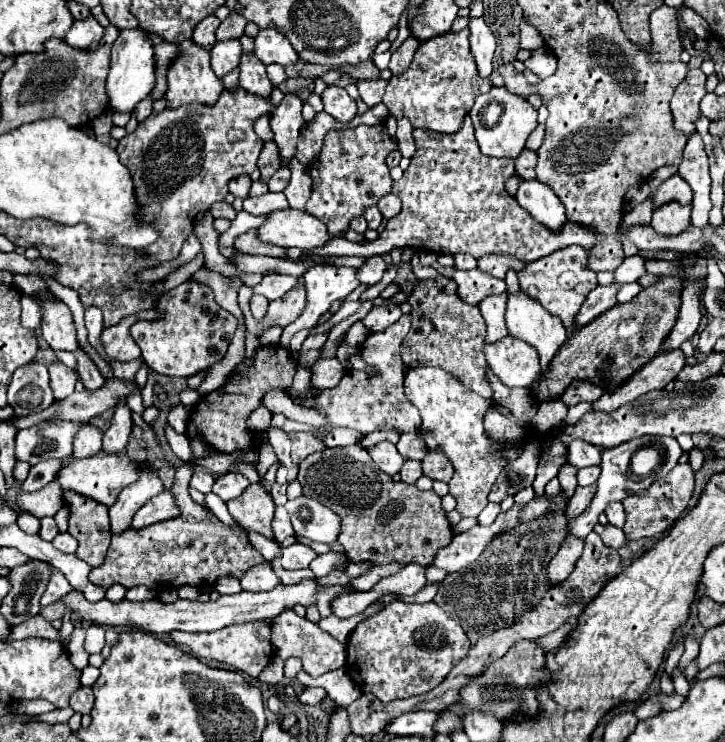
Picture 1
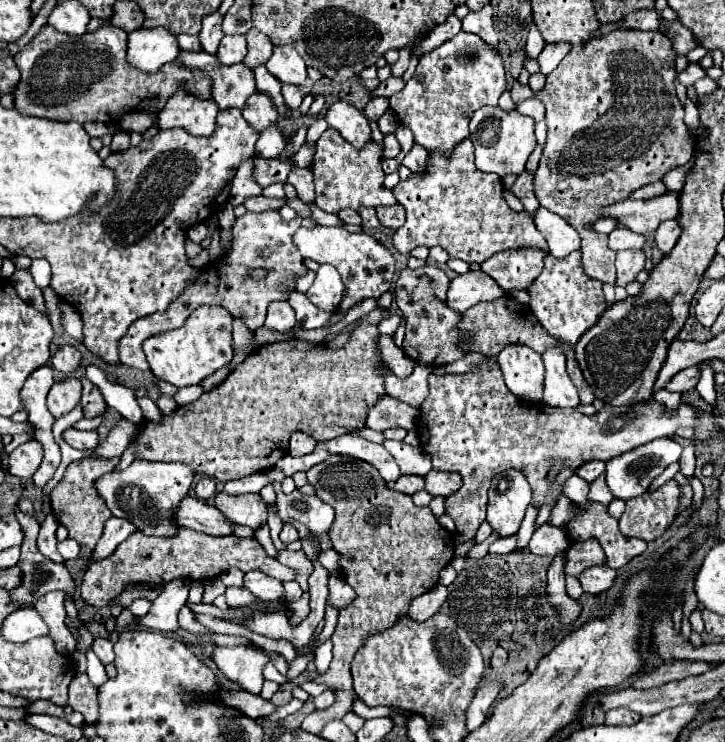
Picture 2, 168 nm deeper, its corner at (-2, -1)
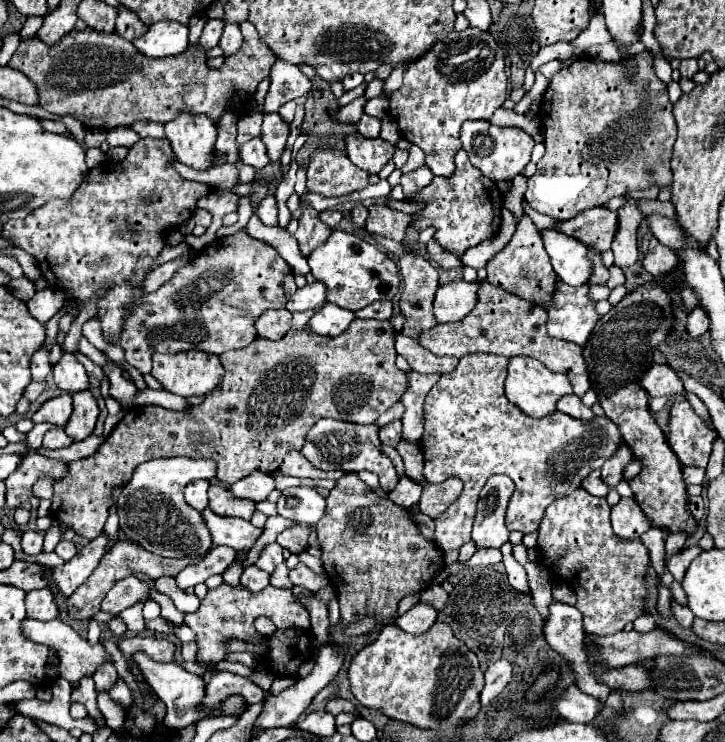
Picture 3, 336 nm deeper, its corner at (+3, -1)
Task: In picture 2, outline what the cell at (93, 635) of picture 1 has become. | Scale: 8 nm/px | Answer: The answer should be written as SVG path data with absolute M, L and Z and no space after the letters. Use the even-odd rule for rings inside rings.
M95 639L95 641L93 641L93 649L95 649L95 655L99 657L99 661L101 661L103 665L113 663L115 653L113 653L113 643L111 643L109 639Z

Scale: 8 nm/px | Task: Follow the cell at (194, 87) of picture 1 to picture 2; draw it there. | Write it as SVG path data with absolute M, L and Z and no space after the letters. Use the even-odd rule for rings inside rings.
M177 93L169 99L165 113L159 113L159 127L173 129L181 127L191 135L209 135L215 131L215 117L219 109L215 101L197 101L187 93Z

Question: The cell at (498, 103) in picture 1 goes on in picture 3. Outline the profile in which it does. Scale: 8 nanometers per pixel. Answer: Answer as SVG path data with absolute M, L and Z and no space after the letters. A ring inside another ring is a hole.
M486 119L464 121L460 131L460 141L464 151L468 153L470 163L494 183L514 179L518 173L522 173L530 161L530 153L534 147L534 139L526 131L518 127L498 127Z

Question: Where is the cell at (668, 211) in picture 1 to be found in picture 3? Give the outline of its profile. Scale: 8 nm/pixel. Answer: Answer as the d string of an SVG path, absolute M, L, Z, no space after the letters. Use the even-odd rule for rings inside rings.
M652 237L642 265L652 277L662 277L676 267L676 261L678 261L676 253L672 253L672 249L668 249L668 245L660 245L660 241L656 241L656 237Z

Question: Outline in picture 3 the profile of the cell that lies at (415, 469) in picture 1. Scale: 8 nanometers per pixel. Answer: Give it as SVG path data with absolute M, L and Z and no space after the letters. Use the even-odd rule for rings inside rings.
M402 475L400 481L398 481L398 485L396 485L396 489L392 489L392 491L388 493L388 497L390 497L396 505L408 509L410 505L418 503L420 493L422 493L422 485L420 485L418 481L414 481L414 479Z

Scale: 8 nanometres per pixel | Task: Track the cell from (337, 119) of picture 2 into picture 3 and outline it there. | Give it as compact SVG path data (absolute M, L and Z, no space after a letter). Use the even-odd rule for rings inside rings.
M352 133L346 135L344 141L350 161L356 167L366 169L368 173L380 173L380 169L390 161L394 153L394 147L382 141L380 137L370 139L370 137L360 137L360 133Z

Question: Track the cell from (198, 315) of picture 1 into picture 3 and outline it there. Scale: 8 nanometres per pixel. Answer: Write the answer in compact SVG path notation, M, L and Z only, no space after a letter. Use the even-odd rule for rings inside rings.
M204 351L156 353L152 363L152 375L164 389L182 397L210 393L224 375L220 357Z

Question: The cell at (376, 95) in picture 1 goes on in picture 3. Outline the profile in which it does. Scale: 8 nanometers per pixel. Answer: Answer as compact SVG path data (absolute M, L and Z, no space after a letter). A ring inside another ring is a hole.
M364 113L364 115L360 117L360 121L358 121L358 131L360 131L364 137L378 137L378 133L380 133L380 119Z

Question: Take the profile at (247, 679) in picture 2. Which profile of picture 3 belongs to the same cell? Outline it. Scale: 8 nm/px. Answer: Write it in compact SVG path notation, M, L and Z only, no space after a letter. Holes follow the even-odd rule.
M218 671L216 675L212 675L212 679L206 687L206 699L204 699L202 707L216 711L216 709L220 709L222 699L226 699L228 695L242 695L246 699L246 703L252 705L264 697L264 691L246 677L240 677L230 671Z

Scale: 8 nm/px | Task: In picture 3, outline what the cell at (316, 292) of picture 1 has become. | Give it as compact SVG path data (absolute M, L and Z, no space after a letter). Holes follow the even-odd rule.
M314 281L310 285L304 285L302 289L298 289L292 299L286 303L288 311L308 311L308 309L316 309L326 301L326 289L324 283Z

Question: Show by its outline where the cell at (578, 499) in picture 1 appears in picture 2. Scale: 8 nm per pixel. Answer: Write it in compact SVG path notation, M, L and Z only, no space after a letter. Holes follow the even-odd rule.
M605 473L591 483L589 497L593 497L593 501L601 501L603 505L609 505L613 501L613 493L611 493L611 489L605 483Z

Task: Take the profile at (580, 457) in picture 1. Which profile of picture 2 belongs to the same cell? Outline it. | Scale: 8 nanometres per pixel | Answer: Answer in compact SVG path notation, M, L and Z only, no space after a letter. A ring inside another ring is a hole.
M593 461L593 463L583 465L581 469L577 469L577 475L579 475L581 479L585 479L587 483L591 483L591 481L597 479L603 471L605 471L605 463L601 463L601 461Z

